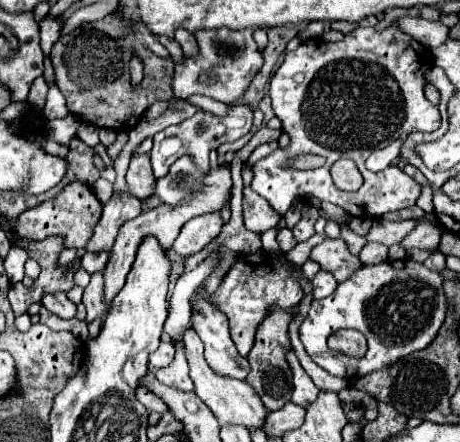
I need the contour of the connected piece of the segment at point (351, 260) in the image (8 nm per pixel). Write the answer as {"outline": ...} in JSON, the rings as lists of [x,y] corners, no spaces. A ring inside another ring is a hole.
{"outline":[[[326,239],[310,251],[310,259],[320,265],[322,271],[330,271],[338,283],[346,281],[362,263],[348,251],[342,239]]]}

